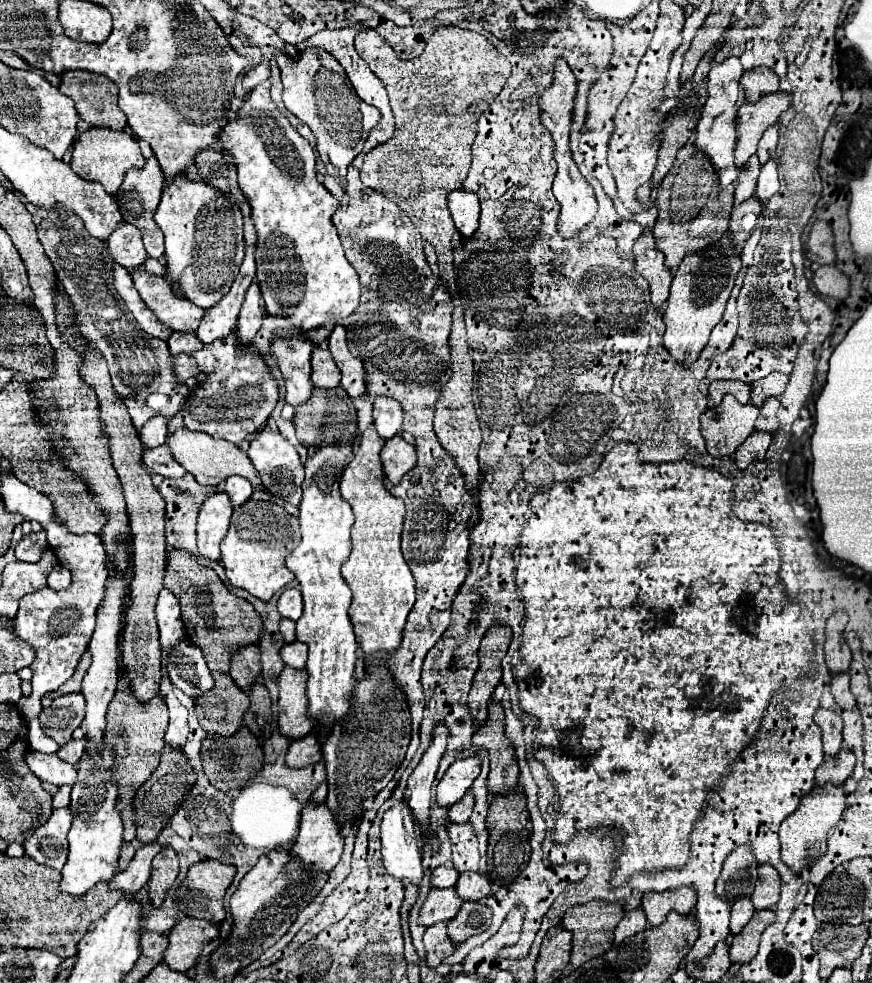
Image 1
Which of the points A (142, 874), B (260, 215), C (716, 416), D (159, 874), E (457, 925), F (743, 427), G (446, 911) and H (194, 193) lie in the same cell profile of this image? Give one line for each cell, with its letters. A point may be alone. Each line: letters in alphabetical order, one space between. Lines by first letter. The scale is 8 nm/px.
A
B
C F
D
E
G
H

